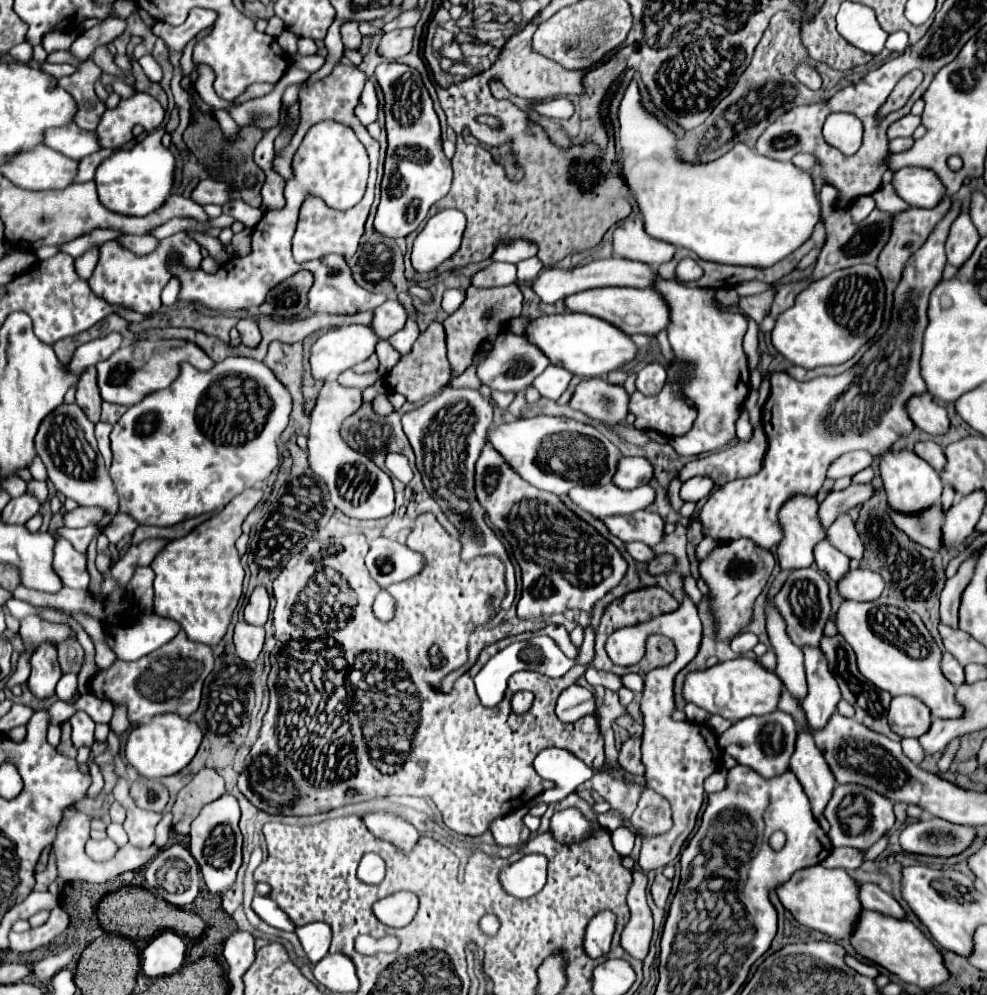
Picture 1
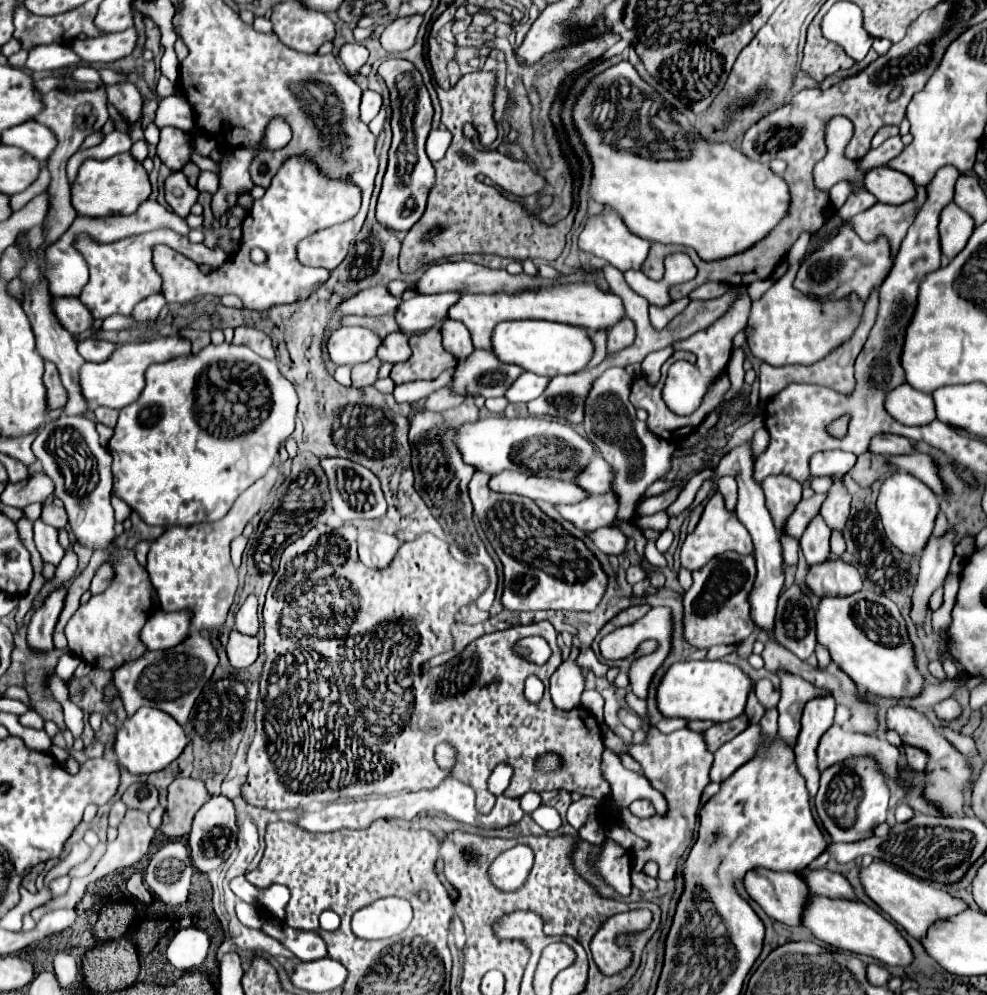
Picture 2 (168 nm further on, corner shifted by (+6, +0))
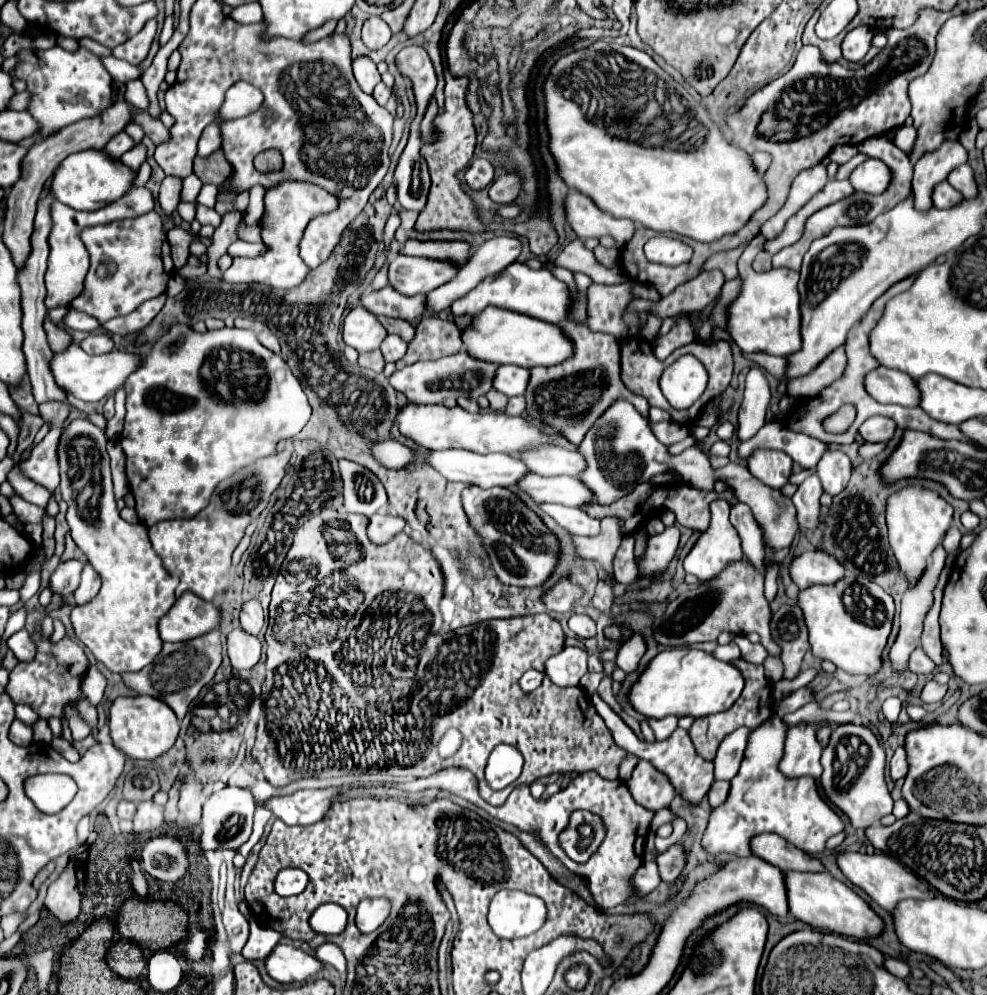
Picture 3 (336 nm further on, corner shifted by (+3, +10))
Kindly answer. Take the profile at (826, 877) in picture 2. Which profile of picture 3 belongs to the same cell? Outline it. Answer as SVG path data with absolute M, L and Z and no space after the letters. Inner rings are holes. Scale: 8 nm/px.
M757 834L755 838L751 838L749 846L753 850L753 856L757 856L781 870L799 870L799 872L825 870L817 858L805 854L803 850L785 842L777 834Z

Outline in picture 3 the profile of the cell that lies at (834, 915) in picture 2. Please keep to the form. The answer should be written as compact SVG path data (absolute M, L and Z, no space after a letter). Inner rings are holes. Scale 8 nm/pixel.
M785 870L785 888L787 888L787 900L789 900L789 912L819 930L827 932L839 932L843 936L853 938L869 938L877 936L883 930L881 918L867 906L863 898L859 898L851 888L847 888L843 882L835 880L829 872L793 872Z

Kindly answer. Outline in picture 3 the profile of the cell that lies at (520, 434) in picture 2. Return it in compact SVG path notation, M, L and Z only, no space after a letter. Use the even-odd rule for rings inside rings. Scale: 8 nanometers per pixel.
M407 404L395 416L395 424L401 436L411 438L413 442L429 450L463 448L463 450L471 450L477 454L489 454L489 452L517 454L531 446L551 442L549 436L541 434L539 428L533 426L529 420L523 420L523 416L507 416L503 412L469 414L459 406L447 408L441 404Z

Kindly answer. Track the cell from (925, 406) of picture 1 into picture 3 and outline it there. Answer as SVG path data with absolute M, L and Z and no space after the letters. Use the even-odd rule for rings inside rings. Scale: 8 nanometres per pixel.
M879 366L867 372L867 378L863 378L863 384L867 394L881 404L919 406L919 390L913 378L899 370Z

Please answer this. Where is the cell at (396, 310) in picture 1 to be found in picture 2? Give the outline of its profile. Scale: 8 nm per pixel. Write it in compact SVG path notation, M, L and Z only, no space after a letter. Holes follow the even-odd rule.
M450 292L434 296L414 296L410 300L404 300L394 312L396 324L406 334L426 332L446 316L448 306L452 306L458 298L460 294Z

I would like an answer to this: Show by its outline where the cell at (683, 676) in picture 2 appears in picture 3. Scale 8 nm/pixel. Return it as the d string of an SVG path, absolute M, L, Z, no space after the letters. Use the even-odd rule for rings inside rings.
M667 648L659 652L639 674L627 698L631 708L645 718L663 718L669 714L677 718L699 718L731 708L741 690L743 676L733 664L721 662L713 654L695 648Z

